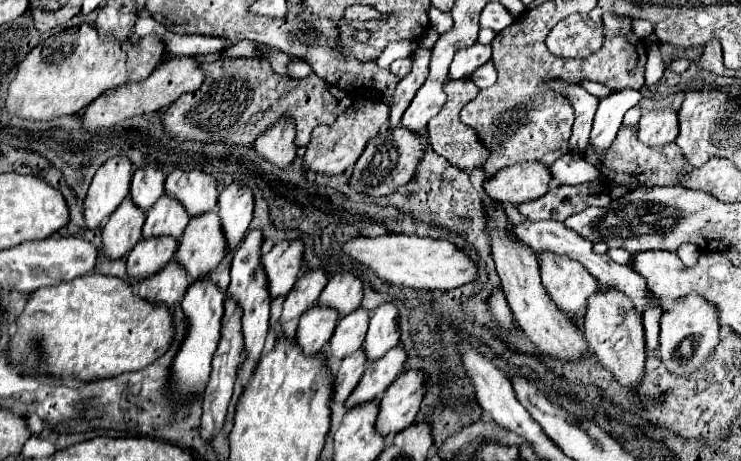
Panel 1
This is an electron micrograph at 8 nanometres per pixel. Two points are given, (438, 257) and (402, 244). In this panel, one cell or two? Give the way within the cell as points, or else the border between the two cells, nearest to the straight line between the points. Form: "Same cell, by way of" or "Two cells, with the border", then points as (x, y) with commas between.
Same cell, by way of (420, 257)

